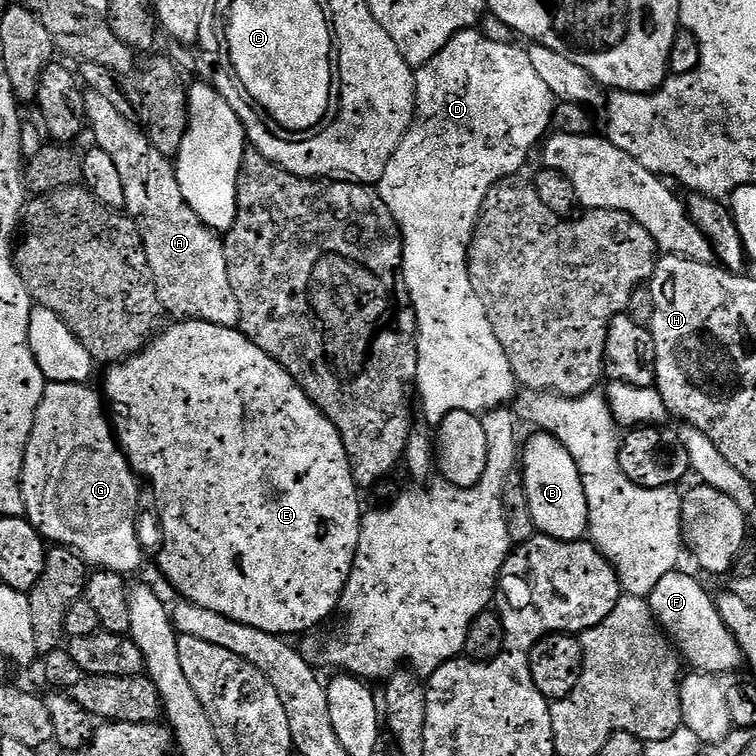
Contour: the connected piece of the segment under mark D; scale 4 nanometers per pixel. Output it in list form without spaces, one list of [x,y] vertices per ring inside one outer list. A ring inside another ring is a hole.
[[[469,30],[459,32],[430,62],[419,65],[415,69],[416,73],[416,115],[412,125],[408,127],[408,132],[402,138],[398,150],[386,162],[386,174],[382,174],[378,185],[378,191],[390,214],[396,220],[396,225],[400,228],[400,237],[404,240],[404,281],[406,290],[412,299],[414,314],[416,315],[416,349],[418,350],[418,370],[416,371],[415,387],[420,387],[420,400],[424,403],[424,416],[432,423],[432,426],[440,425],[451,411],[462,410],[477,414],[483,414],[482,419],[485,426],[487,447],[489,450],[489,461],[486,462],[485,473],[476,485],[469,488],[459,488],[456,485],[448,484],[444,479],[437,479],[437,484],[433,488],[424,488],[428,486],[416,486],[413,492],[404,492],[389,508],[376,508],[373,512],[365,511],[360,521],[360,533],[358,534],[358,550],[354,554],[354,566],[350,570],[350,578],[344,587],[344,593],[340,595],[339,615],[344,615],[340,620],[340,625],[336,628],[333,636],[316,636],[320,634],[308,634],[299,641],[298,647],[302,658],[311,668],[323,669],[323,664],[329,664],[332,670],[343,670],[345,673],[353,676],[359,676],[365,682],[372,680],[387,681],[390,676],[401,666],[407,666],[421,678],[427,678],[432,675],[434,670],[442,667],[447,660],[455,660],[461,655],[466,646],[466,634],[470,630],[470,622],[478,618],[478,614],[489,611],[491,602],[498,592],[498,581],[500,571],[506,562],[510,551],[510,541],[508,531],[506,530],[506,518],[502,514],[502,486],[510,473],[517,471],[518,468],[518,440],[516,444],[516,416],[508,408],[496,408],[499,404],[504,404],[512,395],[518,391],[516,375],[512,372],[510,362],[506,358],[506,350],[502,350],[502,342],[498,342],[498,334],[494,334],[494,326],[490,326],[490,318],[486,314],[486,306],[482,306],[482,298],[474,294],[474,286],[470,282],[468,273],[468,244],[472,241],[472,232],[476,229],[476,220],[480,217],[480,212],[486,202],[486,194],[494,185],[517,175],[516,172],[528,160],[528,155],[532,151],[537,151],[538,145],[549,135],[548,127],[552,124],[552,115],[556,112],[558,101],[556,96],[538,78],[537,71],[530,62],[527,51],[523,47],[519,48],[516,44],[507,44],[504,40],[491,40],[488,36],[483,36],[480,30]]]

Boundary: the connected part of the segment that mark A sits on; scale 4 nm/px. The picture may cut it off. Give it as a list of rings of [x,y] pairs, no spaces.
[[[89,91],[84,98],[87,127],[92,128],[95,147],[104,148],[118,166],[126,190],[126,212],[136,222],[144,240],[146,258],[154,274],[158,298],[172,318],[201,320],[235,328],[240,322],[240,307],[230,286],[230,270],[225,241],[206,227],[182,198],[173,161],[150,142],[143,127],[131,124],[125,113],[114,110],[102,94]]]

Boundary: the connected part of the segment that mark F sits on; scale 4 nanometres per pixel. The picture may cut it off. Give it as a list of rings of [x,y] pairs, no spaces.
[[[683,570],[666,574],[666,578],[659,580],[658,586],[654,586],[646,599],[657,624],[663,628],[664,635],[672,641],[679,655],[687,663],[688,660],[692,663],[693,669],[721,674],[720,672],[732,672],[736,667],[741,667],[740,647],[734,634],[726,630],[726,622],[722,622],[718,614],[713,593],[708,593],[694,577],[687,576]]]

